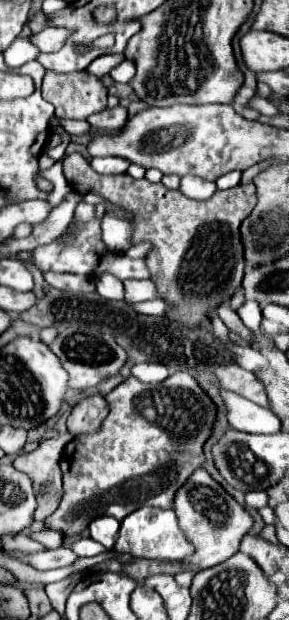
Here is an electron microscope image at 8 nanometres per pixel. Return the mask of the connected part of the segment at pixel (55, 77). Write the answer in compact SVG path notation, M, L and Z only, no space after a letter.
M47 71L41 91L43 99L55 105L55 115L65 119L87 119L107 107L107 89L87 71L65 75Z

